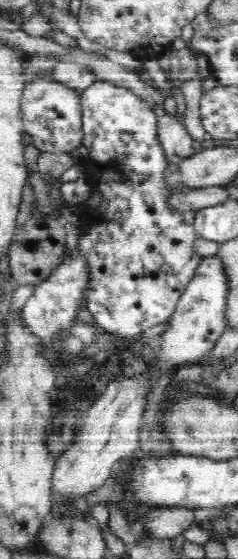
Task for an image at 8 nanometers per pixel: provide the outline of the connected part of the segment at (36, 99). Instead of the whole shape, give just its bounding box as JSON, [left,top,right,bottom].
[20,77,85,155]

